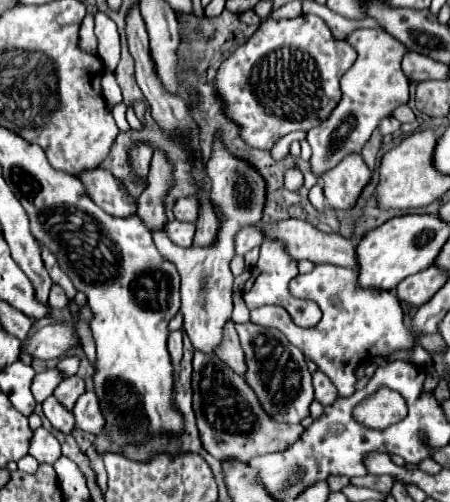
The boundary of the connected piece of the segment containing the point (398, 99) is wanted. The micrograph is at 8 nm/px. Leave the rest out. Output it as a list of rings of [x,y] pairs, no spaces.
[[[354,29],[352,33],[348,33],[346,41],[358,51],[358,59],[354,61],[354,65],[342,75],[340,79],[340,87],[342,87],[342,99],[336,105],[336,109],[330,113],[330,117],[326,121],[322,121],[318,127],[308,131],[308,143],[312,147],[312,171],[320,177],[324,171],[332,169],[336,163],[340,163],[340,159],[344,159],[350,153],[360,153],[360,149],[364,147],[364,143],[370,139],[372,131],[380,125],[380,121],[384,117],[390,117],[390,113],[402,105],[408,103],[408,77],[404,75],[400,63],[404,59],[404,55],[408,53],[408,47],[404,43],[400,43],[396,37],[388,35],[384,29]]]

